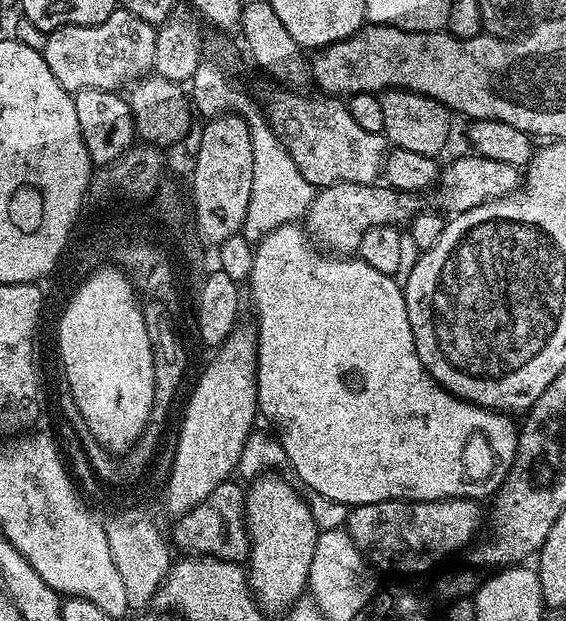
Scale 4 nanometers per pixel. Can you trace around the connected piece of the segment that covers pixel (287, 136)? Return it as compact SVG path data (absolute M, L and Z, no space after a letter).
M276 88L264 101L266 121L284 144L288 156L296 160L300 176L316 188L347 182L365 186L379 181L382 165L386 163L388 143L383 133L364 132L352 120L349 105L338 96L309 98L306 92Z

